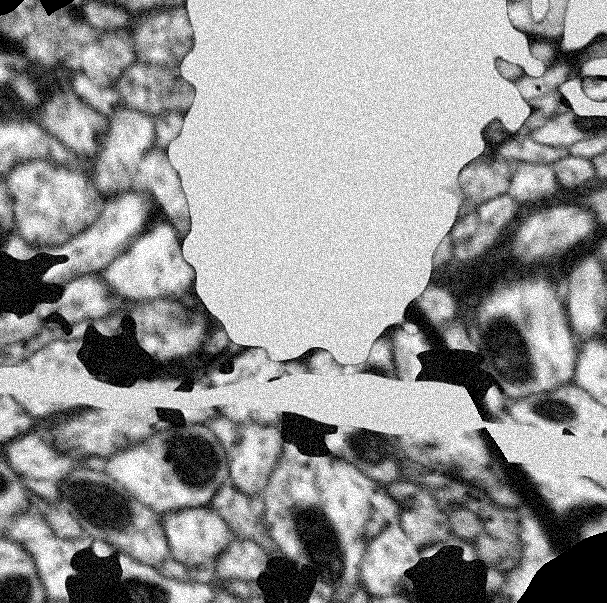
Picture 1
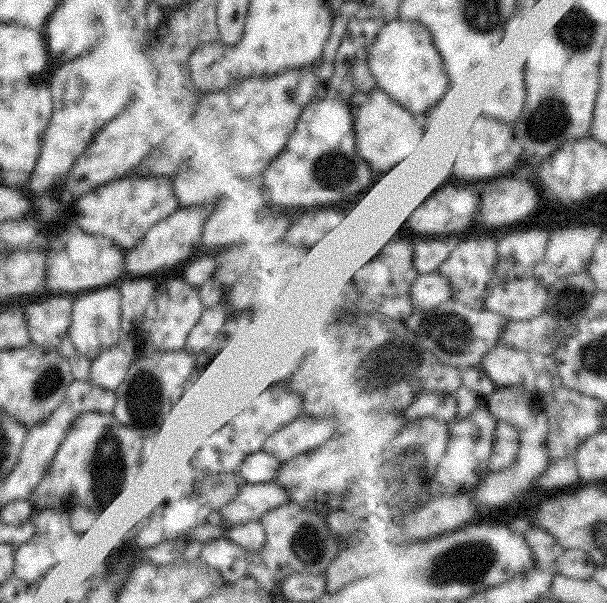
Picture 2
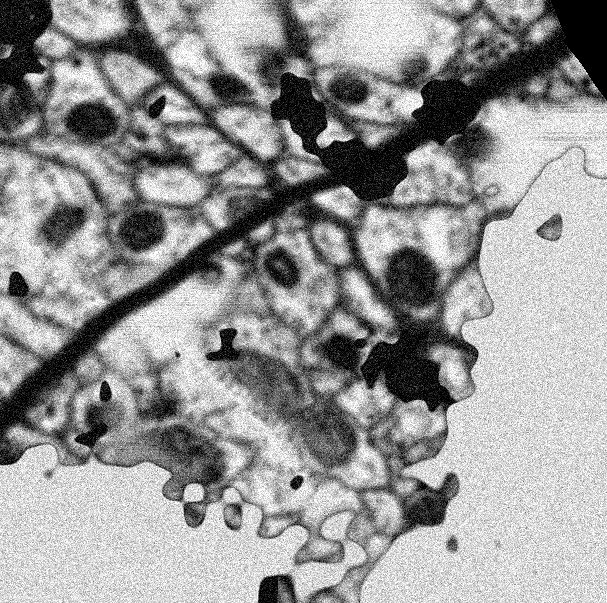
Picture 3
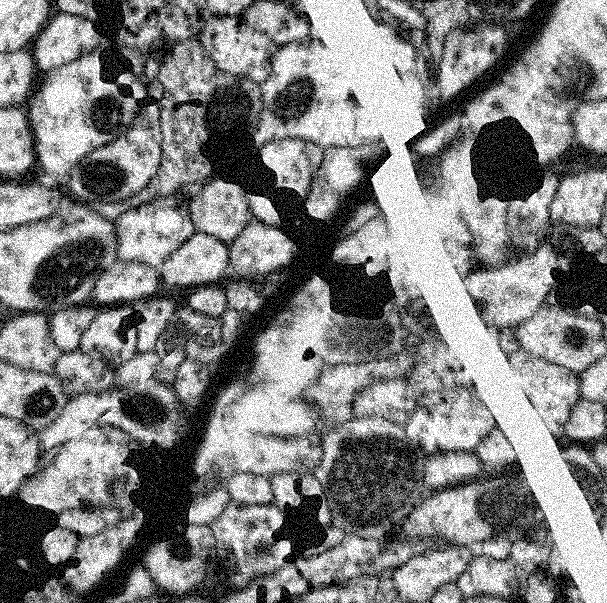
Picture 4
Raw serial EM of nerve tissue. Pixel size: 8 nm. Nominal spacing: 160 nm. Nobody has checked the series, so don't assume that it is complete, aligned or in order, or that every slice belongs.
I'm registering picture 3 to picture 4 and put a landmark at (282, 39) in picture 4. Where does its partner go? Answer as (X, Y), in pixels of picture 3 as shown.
(535, 103)

